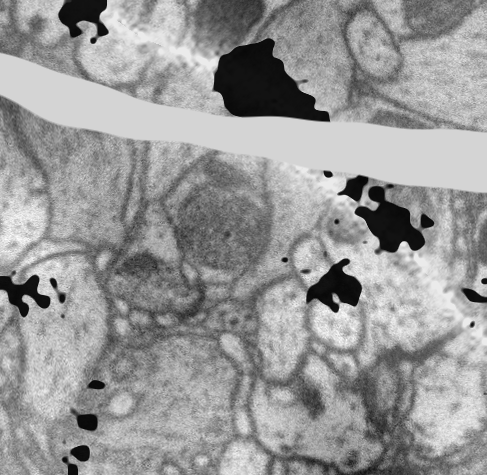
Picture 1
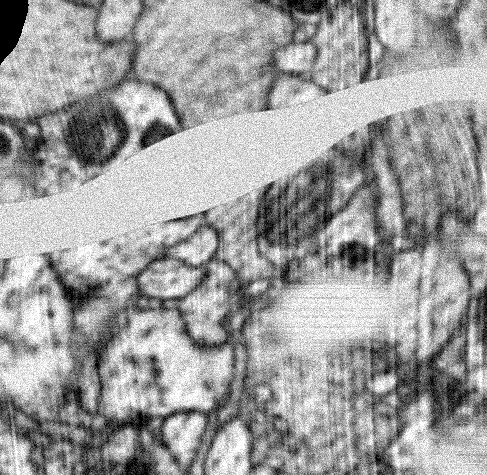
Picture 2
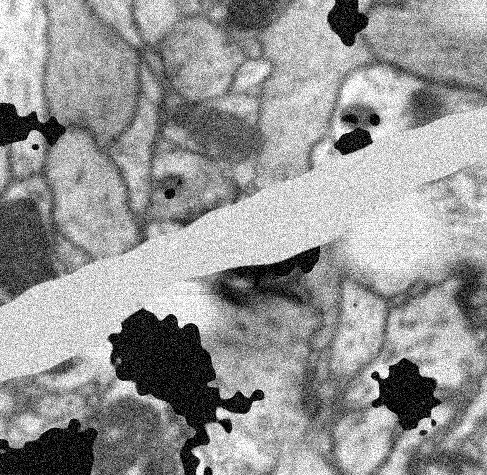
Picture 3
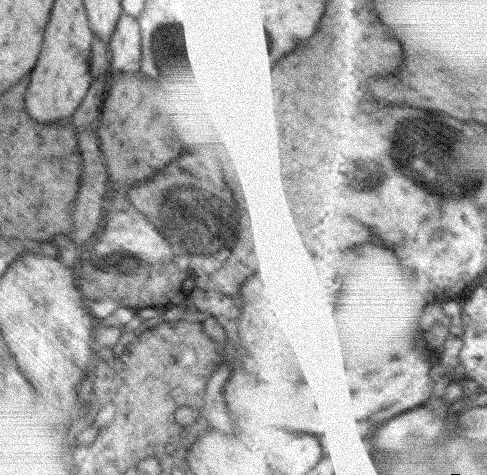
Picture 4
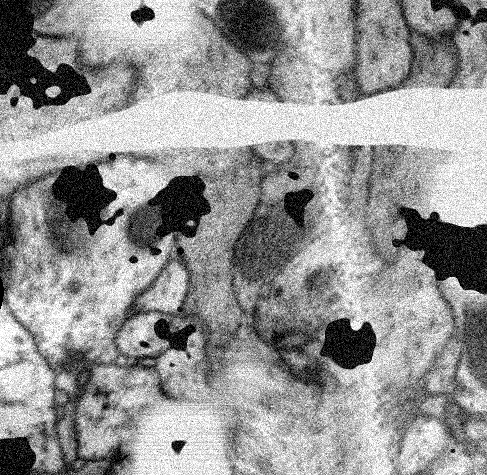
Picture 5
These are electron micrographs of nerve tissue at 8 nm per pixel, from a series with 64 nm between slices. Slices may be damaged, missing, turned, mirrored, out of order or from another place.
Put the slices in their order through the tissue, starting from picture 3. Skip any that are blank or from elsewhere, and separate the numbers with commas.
3, 5, 2, 4, 1

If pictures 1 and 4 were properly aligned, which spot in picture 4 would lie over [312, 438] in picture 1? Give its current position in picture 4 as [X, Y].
[301, 407]

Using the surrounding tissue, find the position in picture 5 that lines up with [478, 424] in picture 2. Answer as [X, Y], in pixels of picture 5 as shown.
[485, 441]

